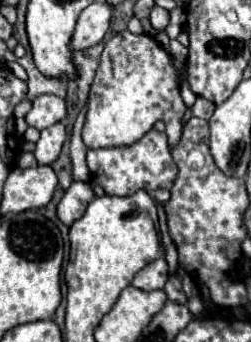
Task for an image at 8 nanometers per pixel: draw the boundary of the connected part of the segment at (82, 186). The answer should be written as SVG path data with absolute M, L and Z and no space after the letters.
M83 181L71 183L71 187L65 191L65 195L57 207L57 215L65 225L71 225L79 217L83 217L89 201L95 199L95 193L91 197L91 191L93 191L91 183L83 183Z

